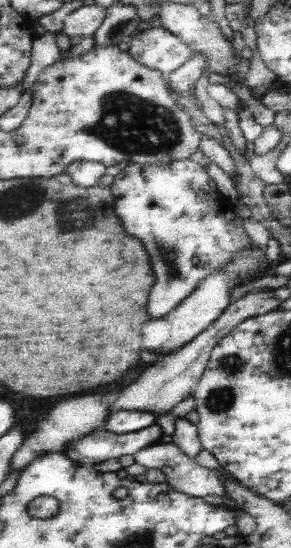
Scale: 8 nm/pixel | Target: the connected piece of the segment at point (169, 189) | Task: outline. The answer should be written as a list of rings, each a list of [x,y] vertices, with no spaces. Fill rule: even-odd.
[[[190,159],[153,165],[129,163],[109,187],[115,200],[113,209],[125,232],[139,238],[151,256],[157,282],[151,288],[147,312],[153,318],[161,318],[179,306],[208,273],[252,243],[245,232],[245,219],[237,222],[240,219],[233,216],[235,222],[219,220],[225,216],[219,208],[222,195],[211,188],[209,178],[206,168]]]

